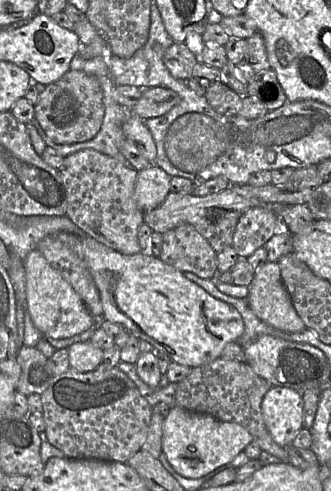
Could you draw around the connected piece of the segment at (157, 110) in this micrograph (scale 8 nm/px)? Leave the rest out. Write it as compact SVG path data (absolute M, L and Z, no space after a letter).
M151 87L144 90L141 98L131 109L126 110L129 110L130 114L146 120L164 115L179 101L178 94L173 90L164 87Z

